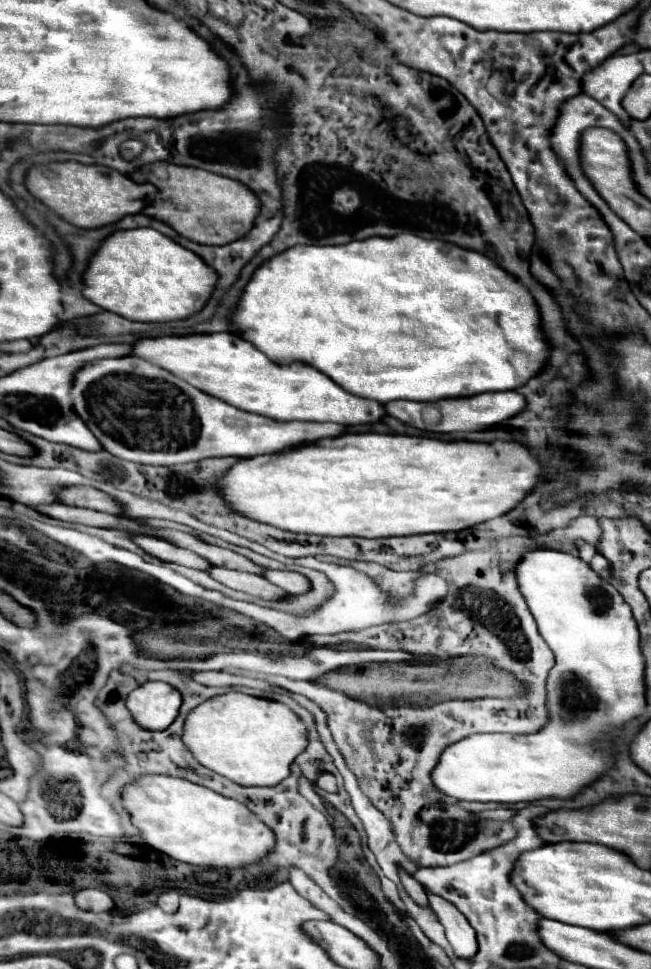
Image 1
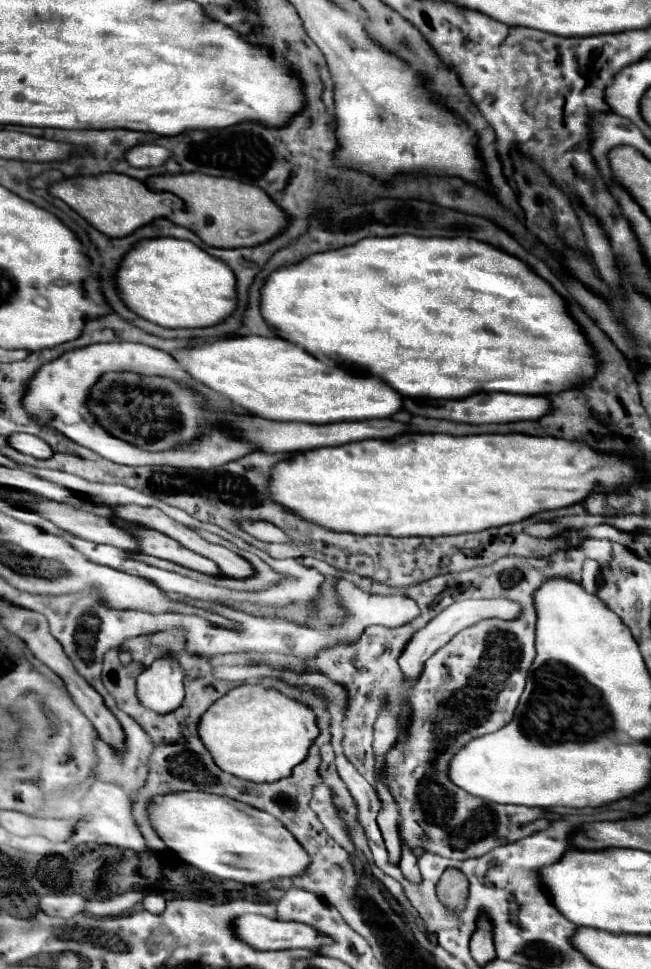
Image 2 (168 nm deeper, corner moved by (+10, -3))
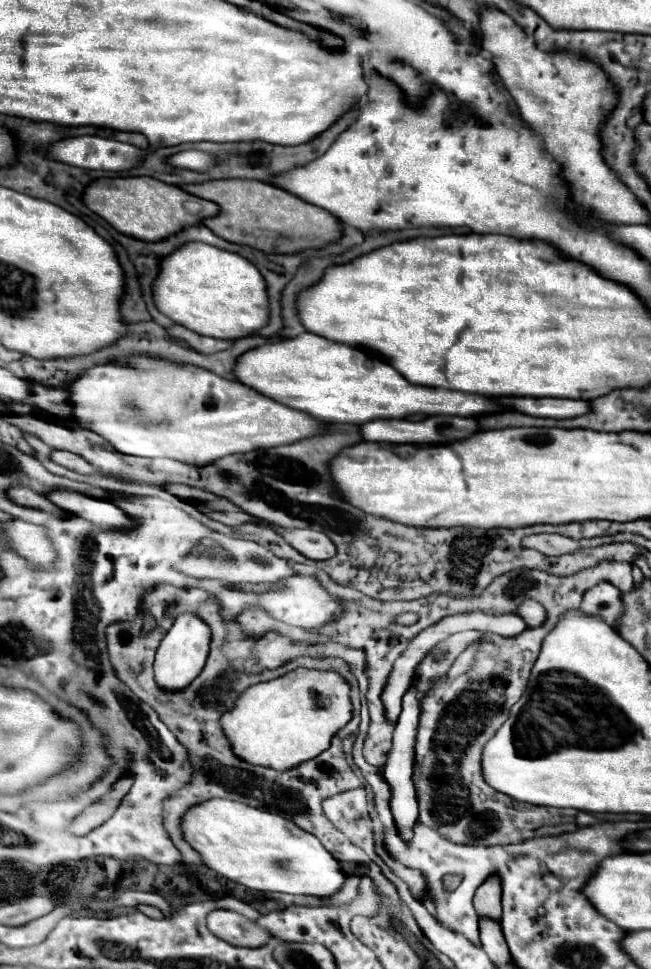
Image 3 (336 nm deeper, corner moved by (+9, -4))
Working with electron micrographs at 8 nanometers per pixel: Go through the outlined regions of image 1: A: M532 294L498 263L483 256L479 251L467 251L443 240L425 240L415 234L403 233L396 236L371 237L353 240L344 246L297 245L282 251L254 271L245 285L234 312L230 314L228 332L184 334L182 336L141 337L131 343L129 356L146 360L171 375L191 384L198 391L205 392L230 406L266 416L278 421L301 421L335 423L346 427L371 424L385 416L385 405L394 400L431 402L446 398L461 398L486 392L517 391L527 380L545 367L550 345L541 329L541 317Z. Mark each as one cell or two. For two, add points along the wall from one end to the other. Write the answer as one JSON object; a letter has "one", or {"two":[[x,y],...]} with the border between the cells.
{"A":{"two":[[228,331],[247,340],[280,365],[306,363],[347,392],[375,399],[384,405]]}}

